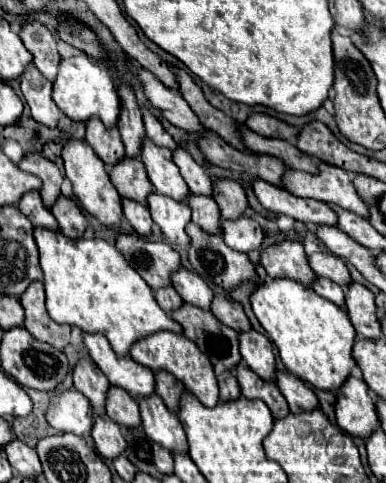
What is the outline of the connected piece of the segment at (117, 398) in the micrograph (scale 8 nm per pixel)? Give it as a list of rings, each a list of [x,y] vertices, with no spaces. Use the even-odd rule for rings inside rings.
[[[111,386],[109,394],[107,394],[107,416],[117,422],[119,426],[125,428],[133,428],[141,424],[139,418],[139,406],[137,402],[121,388]]]

